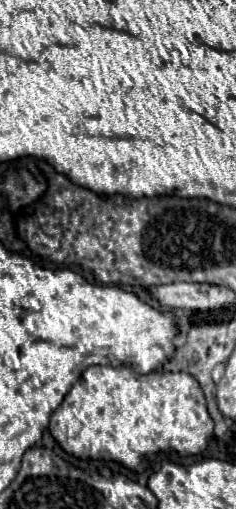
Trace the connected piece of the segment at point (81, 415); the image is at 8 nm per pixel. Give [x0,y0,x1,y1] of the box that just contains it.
[49,366,213,472]

